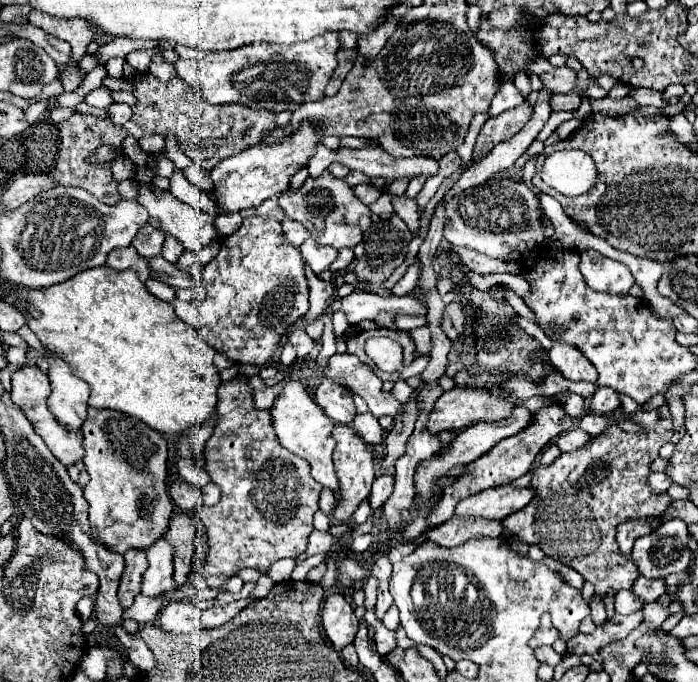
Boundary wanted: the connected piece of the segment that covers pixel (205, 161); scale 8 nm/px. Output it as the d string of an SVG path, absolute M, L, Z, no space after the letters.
M136 73L128 79L134 85L132 95L136 97L134 115L126 125L120 125L134 139L142 139L144 135L174 135L180 147L186 147L186 155L204 169L214 169L216 163L222 159L244 151L246 147L258 145L258 135L266 135L270 127L276 127L276 115L266 109L252 109L242 107L240 103L226 103L226 105L210 105L194 87L182 83L182 79L174 77L168 83L162 83L152 73Z

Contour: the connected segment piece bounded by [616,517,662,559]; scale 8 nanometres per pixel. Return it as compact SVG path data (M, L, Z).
M658 517L652 519L638 519L638 521L626 521L624 525L618 527L616 539L618 539L618 551L622 551L622 555L626 555L626 559L630 559L630 551L634 541L640 535L646 535L648 531L654 531L662 521Z

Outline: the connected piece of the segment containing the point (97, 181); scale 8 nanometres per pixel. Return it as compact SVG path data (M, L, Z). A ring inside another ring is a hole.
M72 115L70 119L58 123L58 131L60 131L60 153L56 159L54 169L50 171L54 175L54 183L56 185L74 185L74 187L82 187L90 193L94 193L102 203L106 205L116 205L122 197L118 193L116 181L112 179L112 163L106 163L106 167L98 167L98 163L90 163L90 151L96 151L102 145L112 145L112 147L120 147L122 145L122 135L124 133L116 133L118 125L112 125L110 119L102 119L102 117L94 117L94 115Z

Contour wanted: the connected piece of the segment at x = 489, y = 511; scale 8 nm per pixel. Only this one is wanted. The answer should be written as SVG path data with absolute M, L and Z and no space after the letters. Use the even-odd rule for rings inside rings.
M500 485L462 499L456 507L456 515L478 515L492 519L506 519L514 511L520 511L534 497L534 487Z

